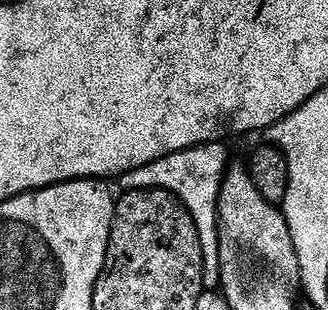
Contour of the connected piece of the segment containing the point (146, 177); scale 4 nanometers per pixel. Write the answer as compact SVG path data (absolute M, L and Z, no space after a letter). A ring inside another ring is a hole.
M194 148L180 150L171 156L163 156L163 160L155 160L155 164L147 164L143 168L135 168L121 175L119 185L122 191L130 190L165 190L173 194L185 205L189 215L195 220L195 228L199 232L200 246L203 248L205 284L209 288L220 287L221 265L219 264L218 246L218 198L222 190L222 180L228 170L231 159L225 148Z

